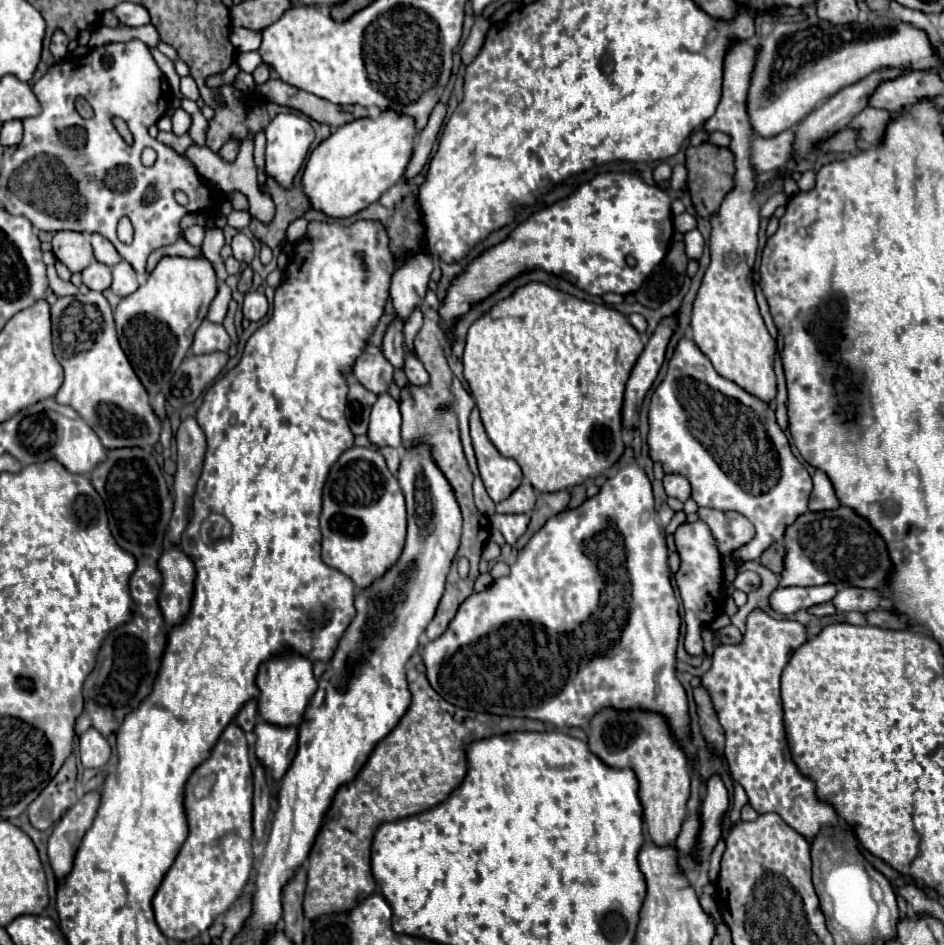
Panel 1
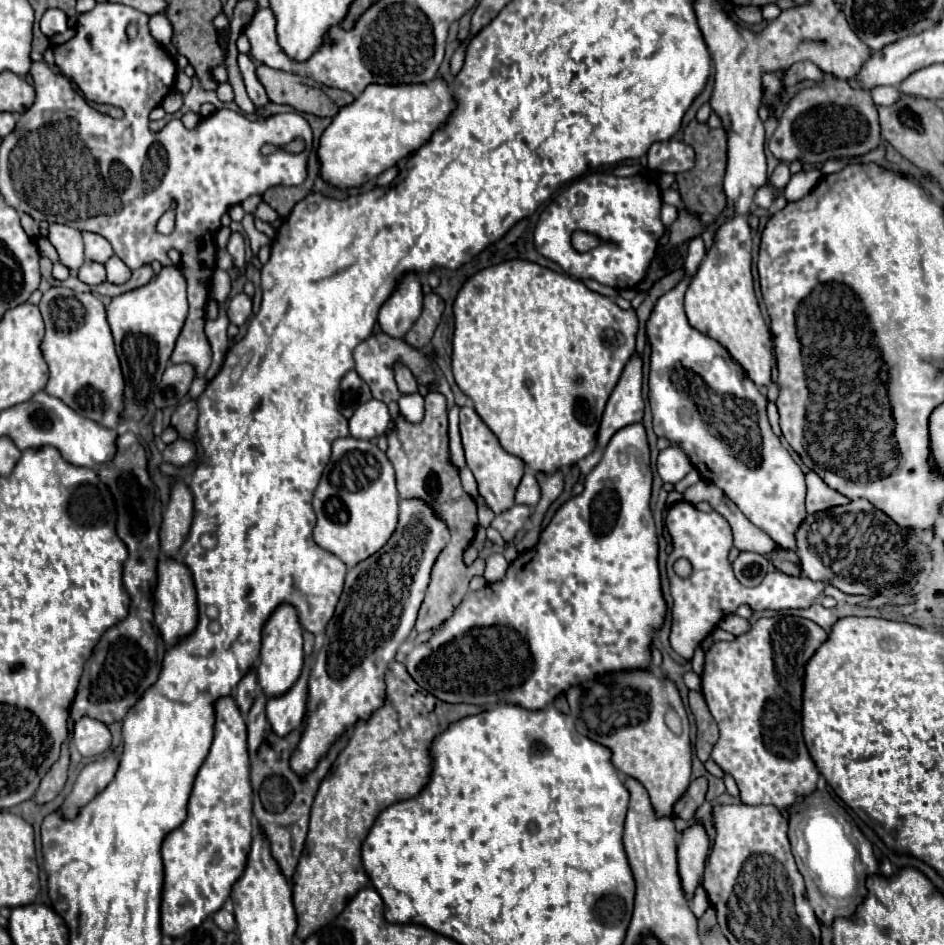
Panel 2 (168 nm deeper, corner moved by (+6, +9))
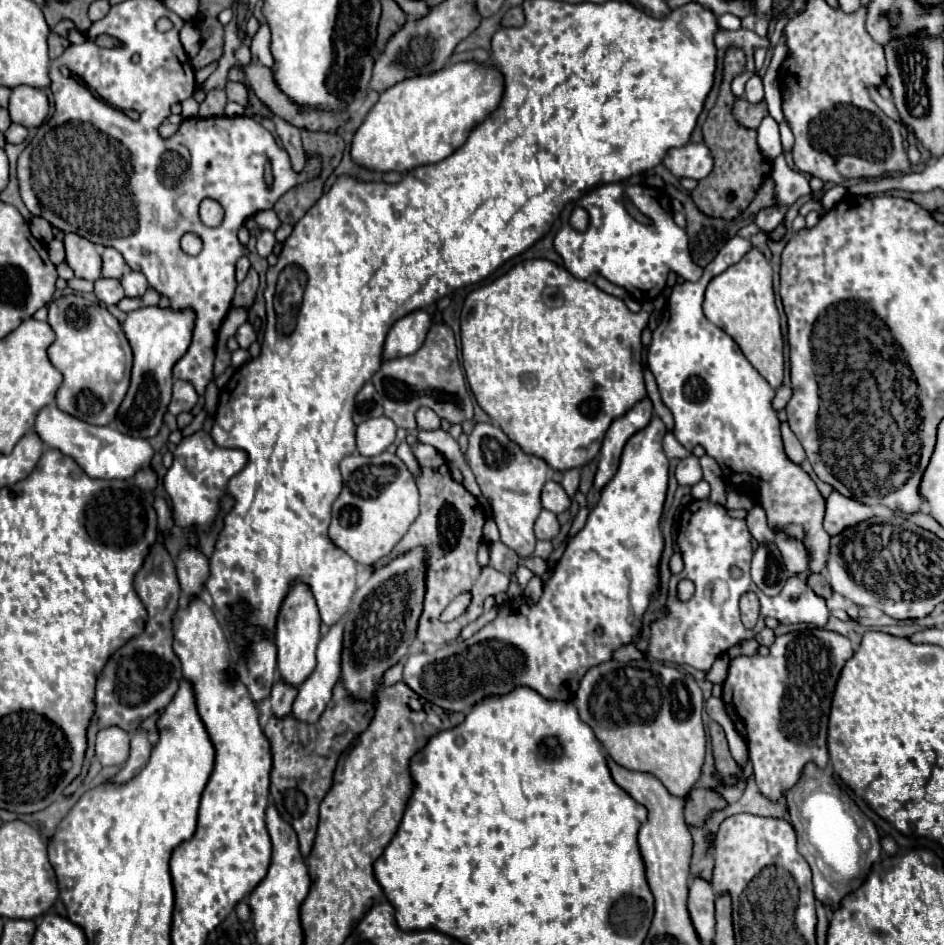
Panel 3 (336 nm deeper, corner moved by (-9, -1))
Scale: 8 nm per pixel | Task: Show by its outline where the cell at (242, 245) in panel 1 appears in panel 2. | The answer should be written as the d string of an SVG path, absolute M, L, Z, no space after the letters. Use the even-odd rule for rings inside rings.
M233 233L231 239L229 239L229 245L227 245L227 251L231 253L233 261L237 267L243 267L245 265L245 243L243 243L243 237L239 233Z

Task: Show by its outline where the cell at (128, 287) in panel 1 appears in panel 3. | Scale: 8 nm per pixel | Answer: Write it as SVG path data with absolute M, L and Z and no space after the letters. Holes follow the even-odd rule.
M128 271L122 279L120 279L124 291L126 291L126 297L142 297L144 291L148 289L148 281L142 273L138 271Z

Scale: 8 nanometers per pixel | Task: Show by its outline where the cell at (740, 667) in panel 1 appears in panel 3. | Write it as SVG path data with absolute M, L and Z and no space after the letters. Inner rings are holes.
M814 627L804 629L804 633L778 635L766 657L730 659L722 701L748 745L754 779L766 799L778 801L784 797L800 781L806 763L812 761L826 769L830 701L836 679L852 653L852 643L844 635Z

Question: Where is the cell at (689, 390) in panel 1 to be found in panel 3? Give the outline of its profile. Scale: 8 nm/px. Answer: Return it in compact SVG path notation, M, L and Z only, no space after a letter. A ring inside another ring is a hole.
M736 235L704 267L698 281L686 281L674 287L662 321L652 333L646 361L656 377L664 405L674 415L674 437L678 431L676 439L682 445L702 445L706 455L714 457L724 469L730 469L732 473L724 471L726 485L748 491L766 511L772 529L802 541L808 553L810 571L820 573L826 567L830 541L830 535L822 529L824 497L810 475L784 453L780 421L772 409L774 389L748 363L734 339L710 323L702 313L708 283L730 265L738 263L750 249L750 241Z

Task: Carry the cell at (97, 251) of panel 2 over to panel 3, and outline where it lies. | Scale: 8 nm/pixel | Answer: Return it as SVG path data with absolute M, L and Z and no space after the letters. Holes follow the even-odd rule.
M106 247L102 253L102 275L120 279L126 271L128 271L128 265L126 265L122 253L112 247Z

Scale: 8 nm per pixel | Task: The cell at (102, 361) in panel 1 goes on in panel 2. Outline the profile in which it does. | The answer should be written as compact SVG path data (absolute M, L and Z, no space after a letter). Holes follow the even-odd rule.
M51 287L49 291L43 293L39 309L41 309L43 321L45 321L45 337L41 343L41 351L49 365L49 375L51 375L47 381L45 393L61 399L65 405L69 405L79 415L93 419L93 421L101 423L103 427L115 429L123 421L119 417L119 413L125 407L123 375L121 375L121 367L119 367L119 359L115 353L113 335L111 335L111 329L109 329L109 323L105 317L103 303L91 293L75 293L67 287Z

